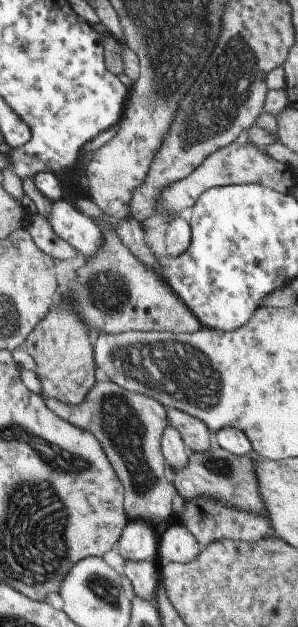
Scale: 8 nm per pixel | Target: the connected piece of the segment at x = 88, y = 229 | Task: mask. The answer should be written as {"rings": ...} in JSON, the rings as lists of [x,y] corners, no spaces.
{"rings":[[[52,200],[49,222],[57,236],[75,248],[77,254],[85,260],[89,260],[103,246],[103,234],[96,221],[77,210],[67,200]]]}

